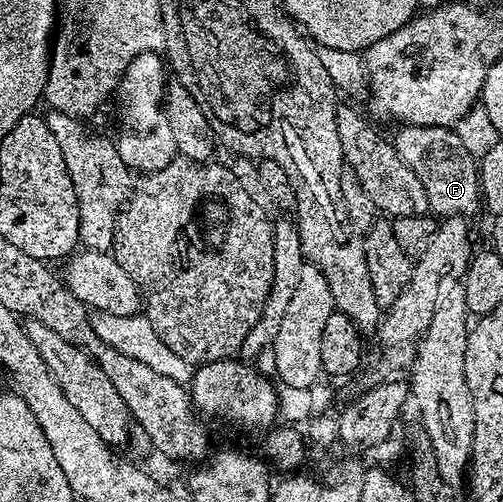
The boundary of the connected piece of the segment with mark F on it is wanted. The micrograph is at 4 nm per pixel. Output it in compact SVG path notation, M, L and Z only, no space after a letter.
M407 125L399 128L400 132L394 136L396 152L422 181L422 189L426 189L428 210L433 216L440 215L472 215L476 210L481 210L482 196L480 193L480 173L478 170L477 156L470 154L466 145L456 136L455 130L446 127L410 127Z

